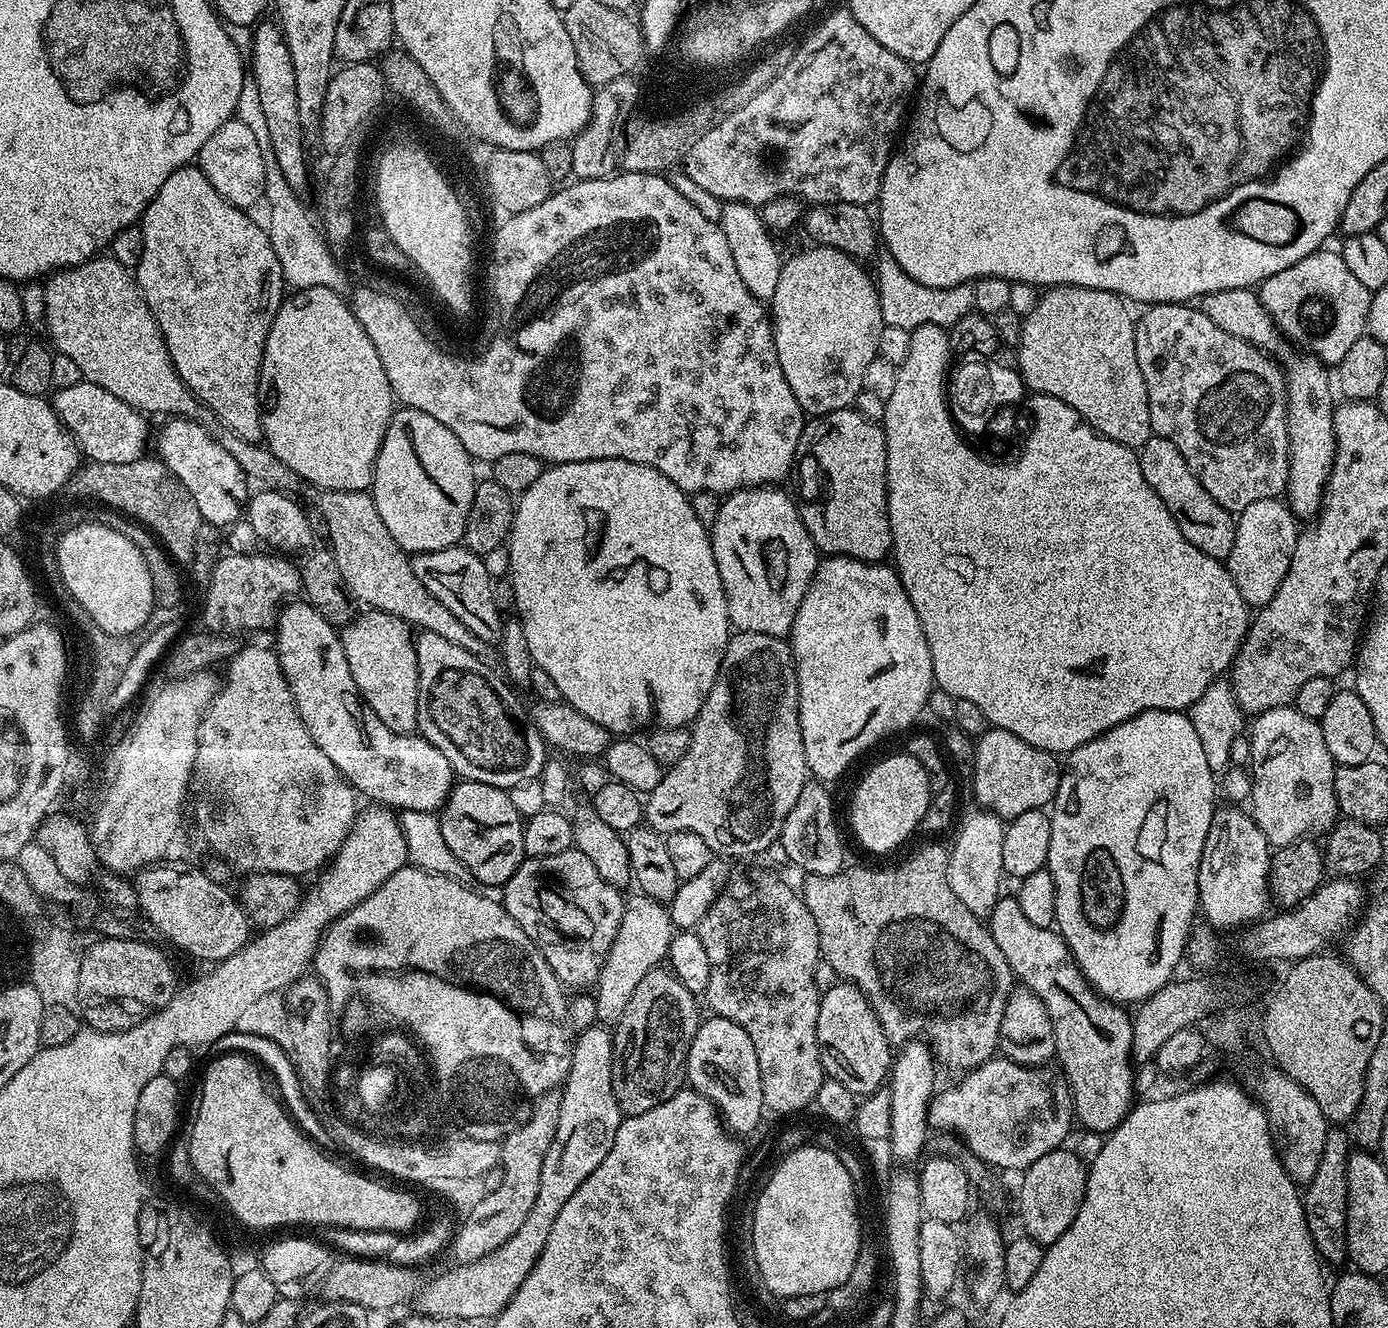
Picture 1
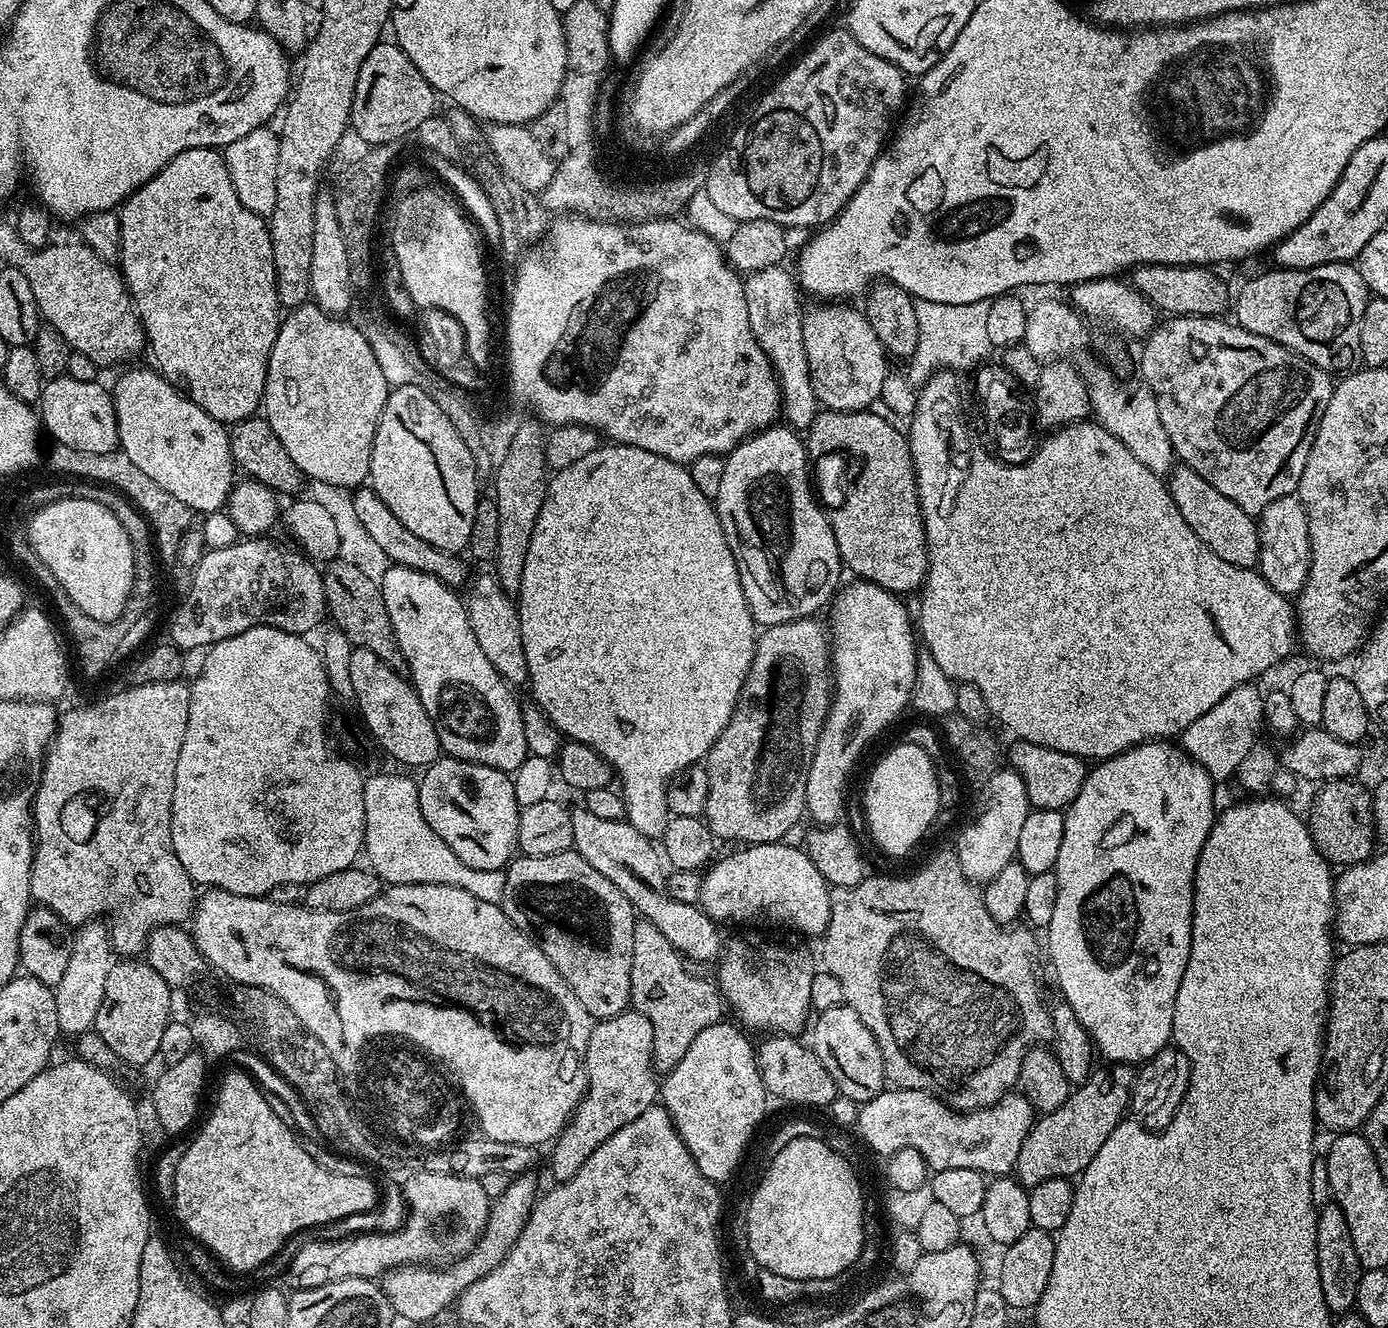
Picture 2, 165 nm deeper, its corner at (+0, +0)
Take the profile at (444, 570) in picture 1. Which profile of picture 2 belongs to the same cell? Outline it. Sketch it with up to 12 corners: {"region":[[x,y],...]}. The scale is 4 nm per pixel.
{"region":[[371,486],[355,489],[363,529],[393,565],[449,586],[469,579],[457,553],[422,542]]}

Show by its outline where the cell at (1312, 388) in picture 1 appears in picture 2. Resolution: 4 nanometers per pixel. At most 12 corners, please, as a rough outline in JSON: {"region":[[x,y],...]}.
{"region":[[1140,264],[1130,283],[1157,313],[1219,317],[1230,292],[1208,266]]}

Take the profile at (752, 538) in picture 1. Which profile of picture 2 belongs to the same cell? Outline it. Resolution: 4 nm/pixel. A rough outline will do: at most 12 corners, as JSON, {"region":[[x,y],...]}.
{"region":[[791,427],[727,453],[715,498],[757,625],[841,587]]}

